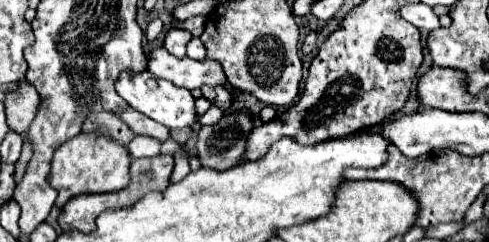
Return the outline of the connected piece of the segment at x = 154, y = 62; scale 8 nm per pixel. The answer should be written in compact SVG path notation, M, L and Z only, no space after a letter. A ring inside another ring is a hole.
M151 47L147 69L155 77L167 79L173 85L185 87L189 91L199 89L201 85L225 85L227 89L233 89L227 83L227 77L221 65L217 65L217 61L211 59L195 61L189 57L179 59L173 57L169 51L165 51L165 47Z

